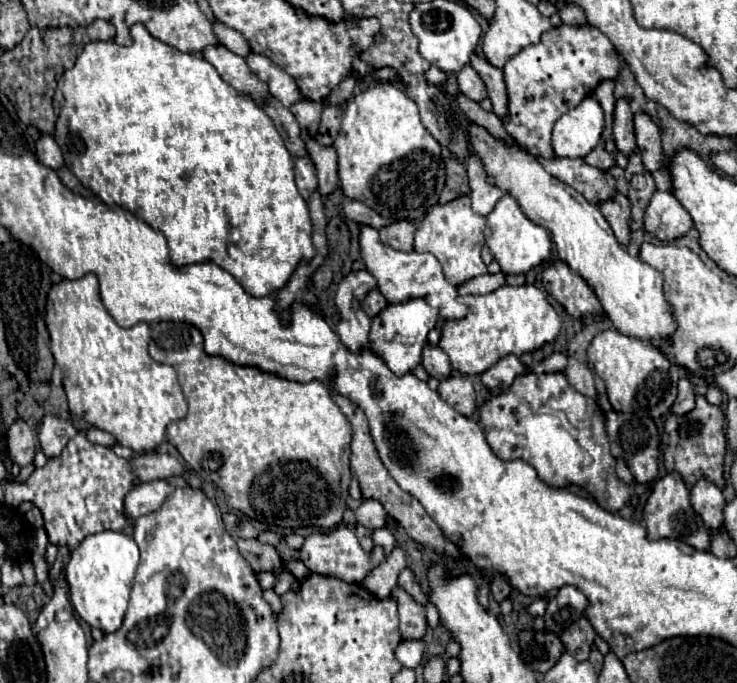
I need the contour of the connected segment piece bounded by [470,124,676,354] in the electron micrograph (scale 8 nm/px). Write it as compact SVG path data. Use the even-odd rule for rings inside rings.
M470 124L470 136L474 152L484 162L488 180L512 194L532 222L550 230L558 256L594 288L616 330L636 340L644 340L656 350L668 354L676 332L676 316L672 312L672 304L668 304L668 298L664 296L664 276L640 258L630 256L616 240L602 212L594 204L586 202L580 192L550 176L532 154L494 140L476 124Z

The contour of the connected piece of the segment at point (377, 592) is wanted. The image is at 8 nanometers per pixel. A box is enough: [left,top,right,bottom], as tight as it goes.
[364,546,406,598]

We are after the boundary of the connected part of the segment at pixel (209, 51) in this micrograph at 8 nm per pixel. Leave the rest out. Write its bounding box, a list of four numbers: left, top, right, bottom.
[200,44,268,104]

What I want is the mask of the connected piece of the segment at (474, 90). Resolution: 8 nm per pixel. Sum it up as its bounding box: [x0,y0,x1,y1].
[458,64,488,102]

